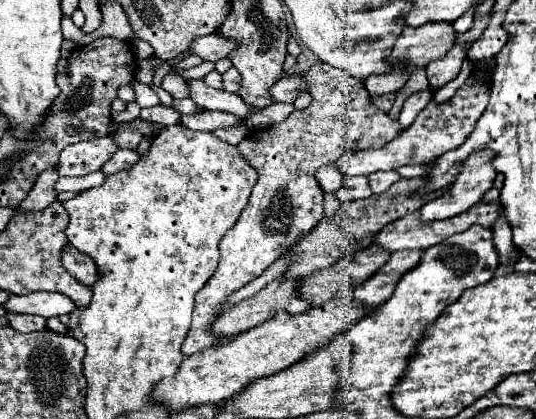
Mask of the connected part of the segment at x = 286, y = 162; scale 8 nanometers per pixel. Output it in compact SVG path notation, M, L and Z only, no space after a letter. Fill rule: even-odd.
M317 63L303 71L303 79L307 81L307 91L311 95L309 107L301 111L295 109L287 119L267 129L253 131L251 137L237 145L243 157L255 165L259 179L251 191L249 205L219 243L221 257L215 275L195 295L197 305L193 323L181 347L185 355L217 347L221 341L209 333L209 327L227 297L259 277L293 243L297 243L299 237L307 235L309 229L323 219L323 189L315 179L315 171L349 151L383 147L401 131L397 121L391 121L387 113L371 103L363 83L341 73L341 69Z

